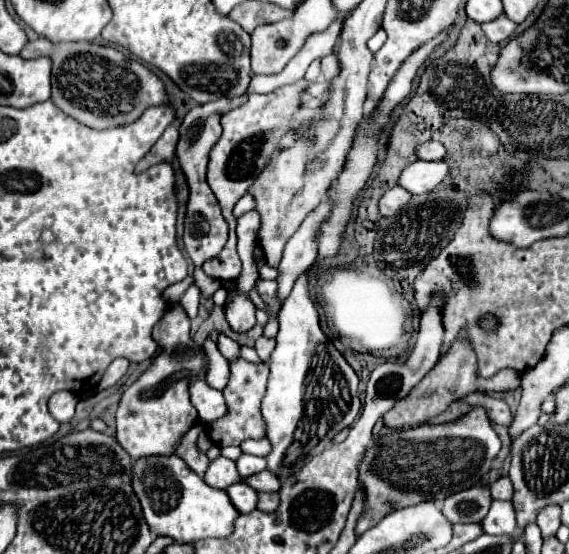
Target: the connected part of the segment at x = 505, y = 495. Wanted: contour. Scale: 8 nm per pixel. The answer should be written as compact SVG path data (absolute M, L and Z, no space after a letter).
M502 476L490 486L493 500L511 500L514 489L508 476Z

